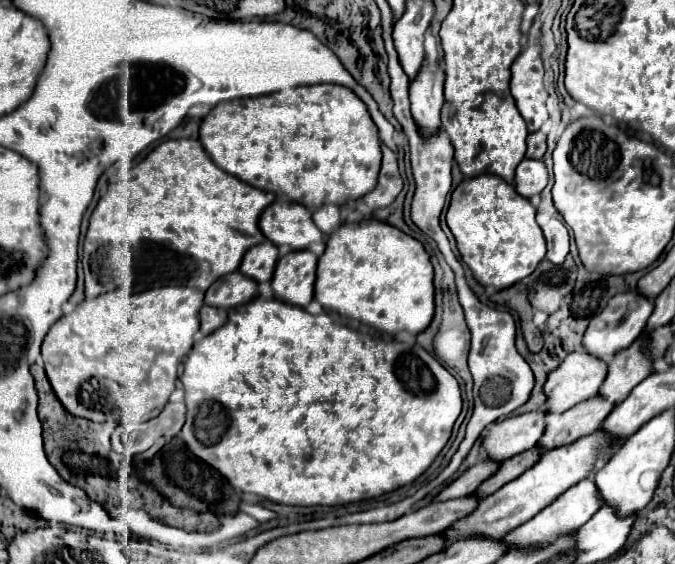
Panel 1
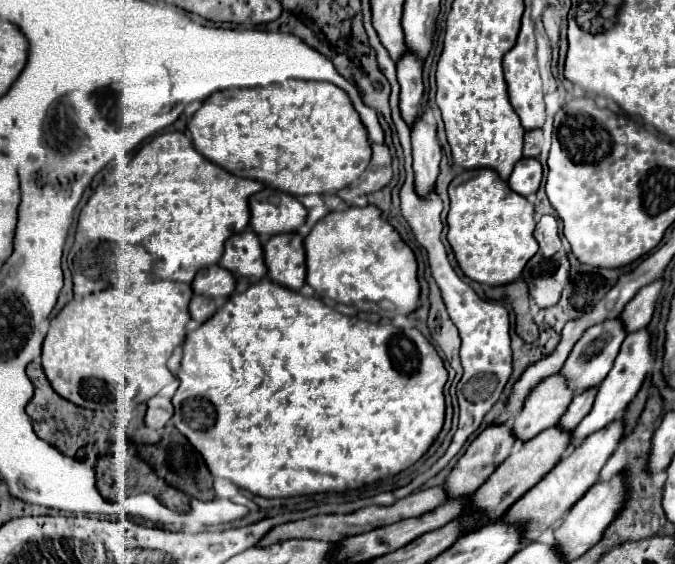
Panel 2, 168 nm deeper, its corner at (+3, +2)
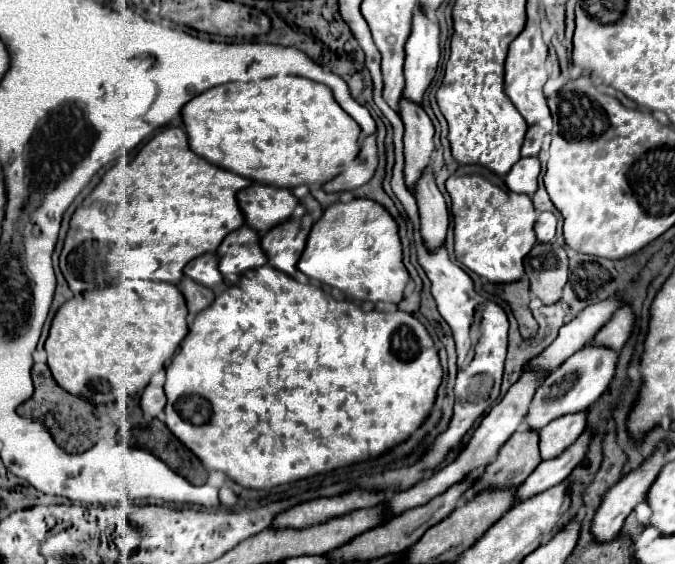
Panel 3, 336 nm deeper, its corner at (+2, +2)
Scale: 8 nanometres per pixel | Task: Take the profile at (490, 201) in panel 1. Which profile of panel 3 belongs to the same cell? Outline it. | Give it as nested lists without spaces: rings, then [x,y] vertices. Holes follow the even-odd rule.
[[[459,166],[445,186],[453,202],[457,262],[495,284],[519,280],[523,276],[523,258],[537,244],[533,232],[537,216],[531,198],[511,192],[501,176],[483,166]]]

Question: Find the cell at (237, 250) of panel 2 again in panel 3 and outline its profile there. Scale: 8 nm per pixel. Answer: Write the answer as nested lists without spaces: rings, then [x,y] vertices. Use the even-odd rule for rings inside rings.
[[[247,224],[239,230],[225,236],[221,246],[217,248],[219,270],[221,274],[243,274],[253,268],[261,268],[267,264],[265,252],[259,246],[259,234]]]

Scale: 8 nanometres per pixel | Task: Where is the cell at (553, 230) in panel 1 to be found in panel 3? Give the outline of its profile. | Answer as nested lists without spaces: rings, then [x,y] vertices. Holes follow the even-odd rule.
[[[541,212],[537,224],[535,224],[535,234],[539,242],[553,242],[557,230],[557,218],[551,212]]]

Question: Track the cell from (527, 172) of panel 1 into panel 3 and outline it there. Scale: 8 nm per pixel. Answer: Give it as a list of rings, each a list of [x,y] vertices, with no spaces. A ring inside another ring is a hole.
[[[521,158],[507,174],[505,182],[509,190],[521,194],[535,194],[537,178],[539,178],[539,160],[537,158]]]

